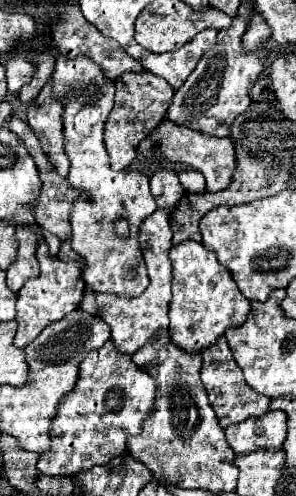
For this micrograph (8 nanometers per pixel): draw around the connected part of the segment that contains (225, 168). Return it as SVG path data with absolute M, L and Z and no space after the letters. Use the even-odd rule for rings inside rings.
M163 119L163 123L149 133L149 139L153 139L155 149L159 151L159 155L163 159L167 159L171 163L187 163L193 169L201 171L207 181L207 189L211 193L217 193L229 185L231 175L235 171L235 151L233 151L233 141L229 137L223 137L223 139L209 137L209 135L203 135L189 127L175 125L169 119Z

